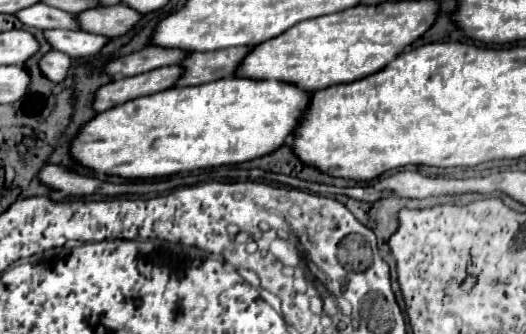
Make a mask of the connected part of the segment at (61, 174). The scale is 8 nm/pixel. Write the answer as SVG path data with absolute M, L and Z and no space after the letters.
M55 164L43 166L39 170L37 178L47 188L63 192L65 196L93 196L95 190L103 184L103 180L99 180L99 178L79 176L75 172L65 170L63 166L55 166Z

